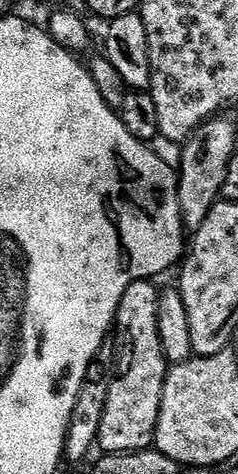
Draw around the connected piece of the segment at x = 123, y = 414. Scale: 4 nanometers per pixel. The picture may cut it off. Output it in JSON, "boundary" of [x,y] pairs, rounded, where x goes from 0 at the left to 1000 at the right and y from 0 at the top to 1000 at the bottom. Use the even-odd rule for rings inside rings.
{"boundary":[[[634,591],[563,595],[542,599],[542,608],[525,608],[525,624],[508,624],[508,641],[483,660],[483,677],[475,681],[475,728],[483,732],[483,759],[466,766],[458,778],[466,783],[466,808],[458,810],[458,844],[441,844],[441,878],[424,884],[424,903],[416,905],[412,947],[437,960],[458,958],[584,958],[597,949],[630,949],[651,937],[651,914],[660,911],[660,878],[676,869],[676,844],[685,842],[685,821],[693,819],[693,802],[702,800],[702,783],[710,766],[693,743],[676,734],[676,700],[660,692],[660,650],[668,648],[672,605],[651,605],[655,597]]]}

